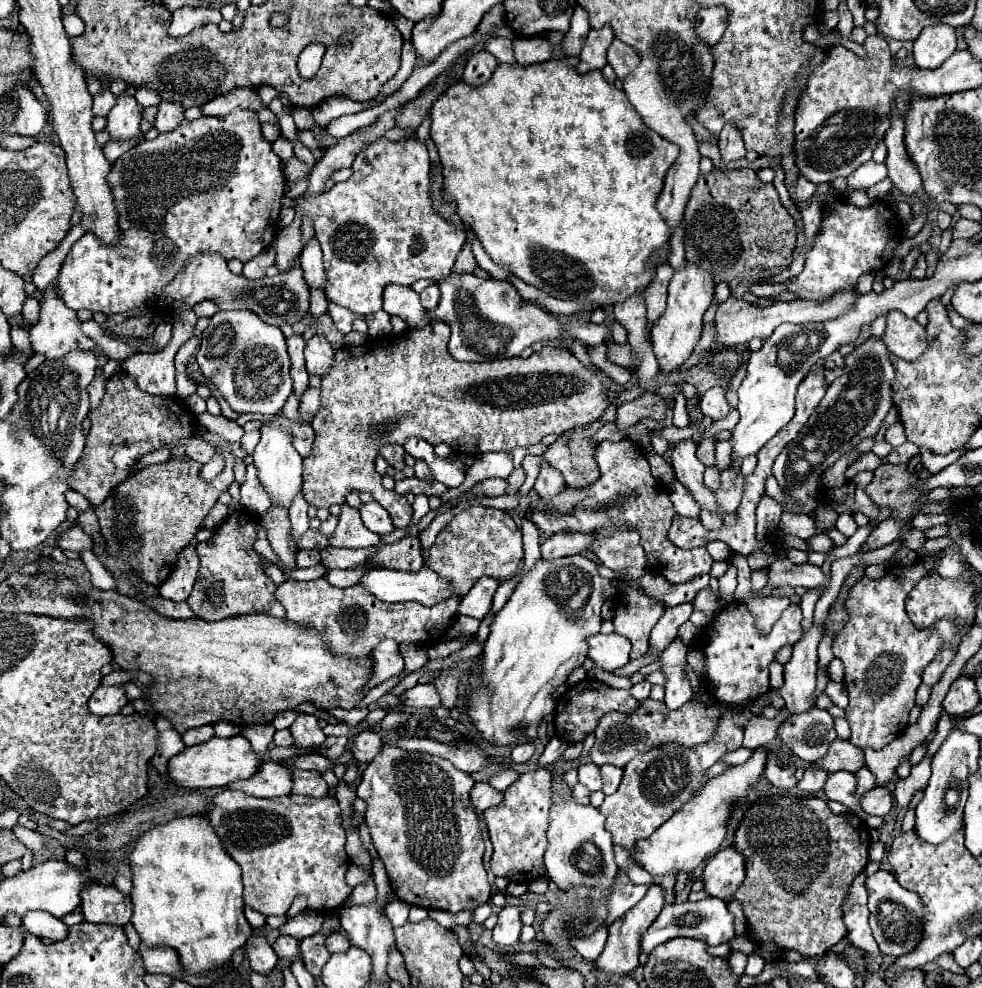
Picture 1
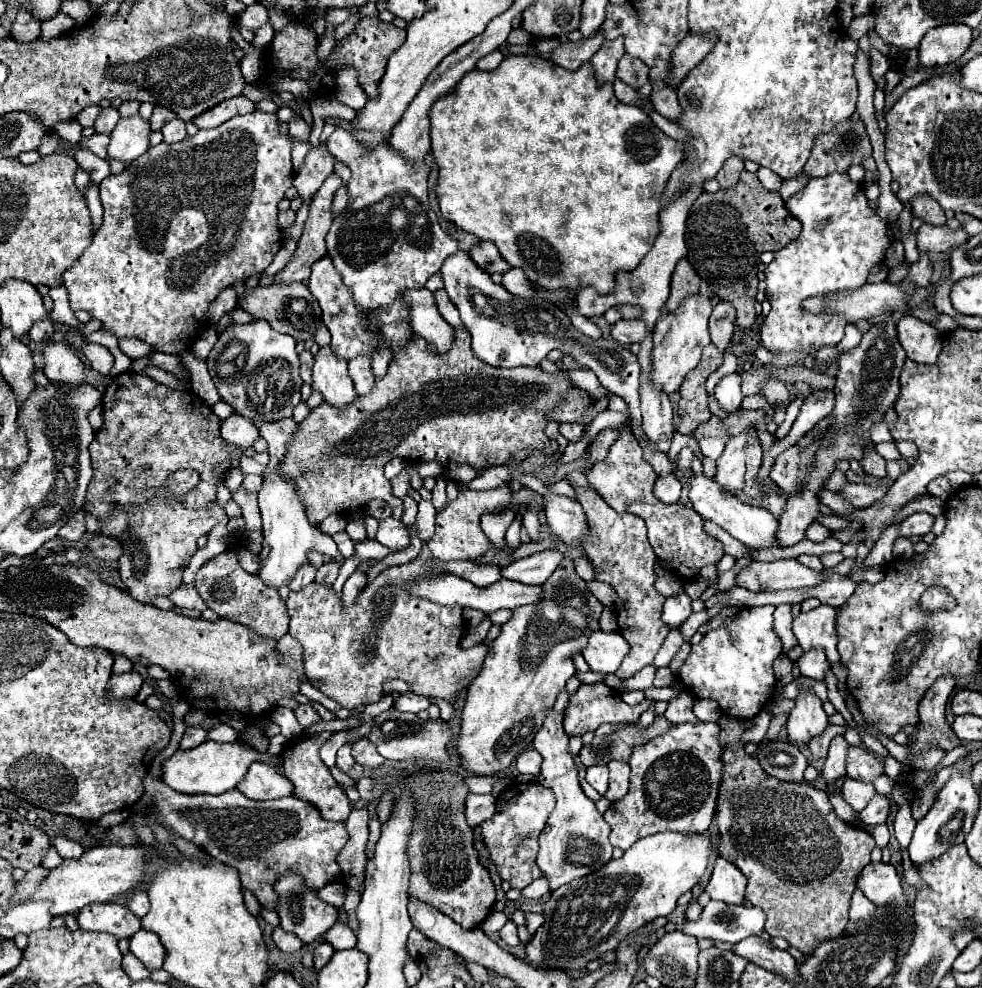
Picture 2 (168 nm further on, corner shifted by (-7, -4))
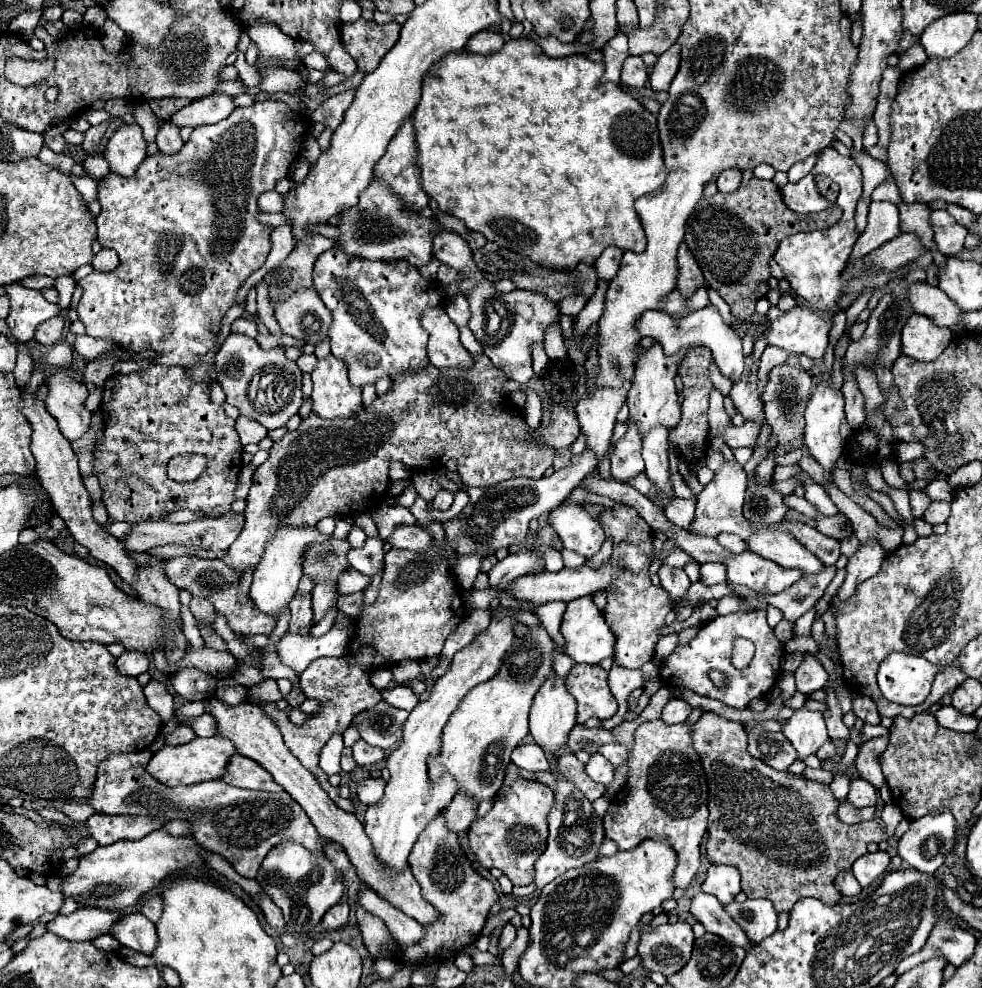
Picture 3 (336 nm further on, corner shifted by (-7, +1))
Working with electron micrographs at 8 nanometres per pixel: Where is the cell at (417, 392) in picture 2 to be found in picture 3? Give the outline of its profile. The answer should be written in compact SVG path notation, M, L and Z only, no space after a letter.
M471 354L471 356L473 356L473 364L469 368L459 368L457 370L457 368L437 368L437 366L431 366L429 364L427 368L421 368L417 372L395 374L391 390L387 394L383 394L383 396L377 396L377 400L371 406L363 406L351 418L345 418L345 420L337 420L337 418L325 420L325 418L317 416L315 412L311 412L307 418L301 420L301 424L299 424L297 430L287 432L281 440L273 442L273 448L269 450L269 458L253 474L253 486L249 490L247 508L245 508L245 526L243 526L239 538L233 542L233 546L229 546L229 552L227 552L227 556L223 560L229 566L233 566L235 570L245 572L249 566L251 568L257 566L257 562L259 562L259 558L263 554L263 548L265 548L267 540L271 538L271 534L275 532L275 528L281 526L281 524L289 524L289 526L303 526L303 524L305 526L315 526L325 516L355 516L359 512L373 512L383 502L388 490L390 478L387 476L387 468L389 468L389 464L393 460L399 460L399 462L403 462L409 468L423 468L423 470L431 470L431 472L439 472L439 468L443 468L449 460L455 460L457 462L457 474L461 478L461 482L467 484L467 486L493 486L497 482L503 482L503 480L509 480L509 478L515 478L515 476L541 478L543 472L553 464L553 456L557 454L557 450L553 450L551 446L545 446L541 442L537 446L535 434L527 426L523 414L519 410L515 410L511 400L509 400L509 393L505 392L505 388L503 388L505 382L509 380L507 374L501 368L495 368L493 362L487 356L479 356L479 354Z

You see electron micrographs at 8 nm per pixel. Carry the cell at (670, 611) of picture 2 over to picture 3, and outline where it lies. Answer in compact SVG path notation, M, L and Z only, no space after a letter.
M661 566L659 568L659 578L663 590L667 590L669 598L673 604L681 604L685 600L685 594L691 586L691 580L687 578L683 568L671 568L671 566Z

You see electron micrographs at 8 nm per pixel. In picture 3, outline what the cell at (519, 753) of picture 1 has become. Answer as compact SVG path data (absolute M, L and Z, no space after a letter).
M535 744L517 746L513 750L513 754L511 754L511 762L517 768L525 768L525 770L531 770L531 772L549 770L549 762L545 758L545 752L539 746L535 746Z

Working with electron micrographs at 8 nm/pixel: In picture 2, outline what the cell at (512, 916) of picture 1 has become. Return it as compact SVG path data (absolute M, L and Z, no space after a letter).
M507 921L505 927L499 931L499 937L509 945L509 947L515 947L519 945L519 937L517 937L517 925L513 921Z

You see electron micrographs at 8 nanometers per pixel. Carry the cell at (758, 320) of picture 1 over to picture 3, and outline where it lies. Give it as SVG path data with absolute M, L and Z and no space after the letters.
M927 282L911 284L911 288L907 288L907 298L913 312L927 316L933 324L947 328L953 328L957 324L961 310L939 286L931 286Z

